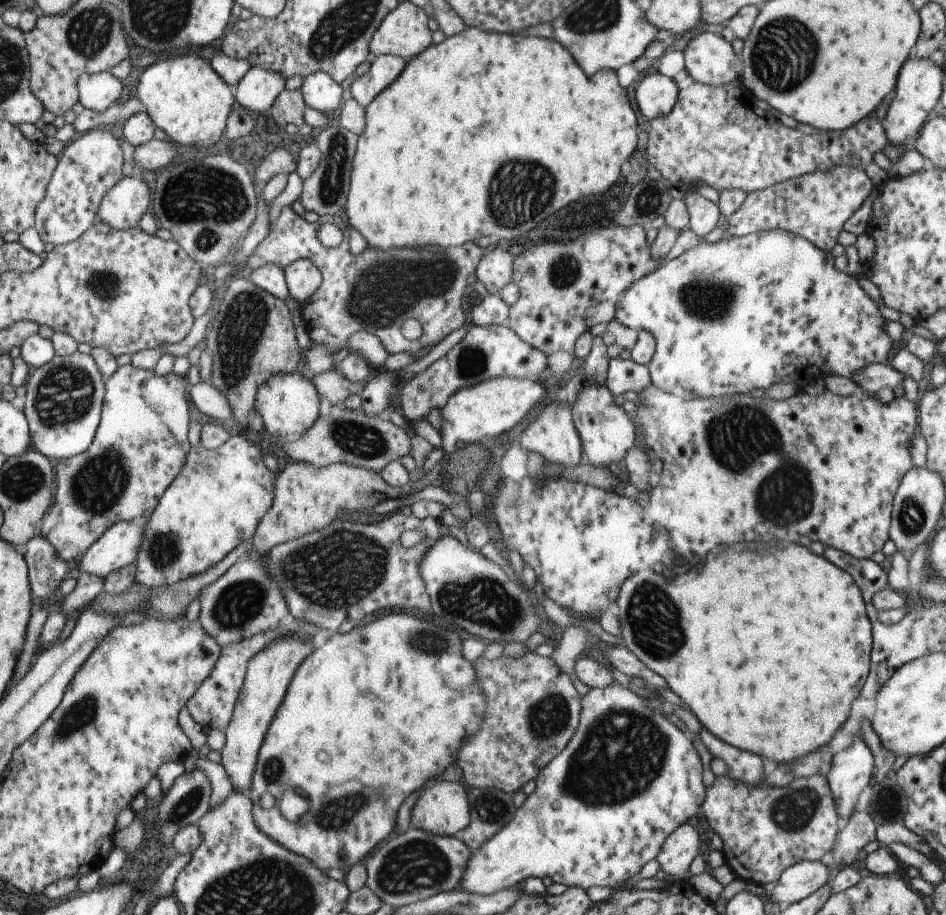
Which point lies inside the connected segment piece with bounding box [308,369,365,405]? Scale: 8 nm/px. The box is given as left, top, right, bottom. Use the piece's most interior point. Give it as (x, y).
(332, 385)

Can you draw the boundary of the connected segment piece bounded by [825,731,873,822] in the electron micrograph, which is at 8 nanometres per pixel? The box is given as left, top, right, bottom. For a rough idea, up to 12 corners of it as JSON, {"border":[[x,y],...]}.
{"border":[[861,741],[832,755],[825,778],[841,822],[867,786],[872,755]]}

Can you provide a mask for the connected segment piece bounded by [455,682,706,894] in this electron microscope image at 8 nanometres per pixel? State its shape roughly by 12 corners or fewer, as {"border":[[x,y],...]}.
{"border":[[616,682],[463,889],[613,886],[695,816],[693,744]]}

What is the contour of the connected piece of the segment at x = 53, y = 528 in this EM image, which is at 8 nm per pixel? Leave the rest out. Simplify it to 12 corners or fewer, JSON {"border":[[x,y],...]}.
{"border":[[183,376],[106,381],[93,446],[56,461],[65,560],[146,520],[189,450]]}

